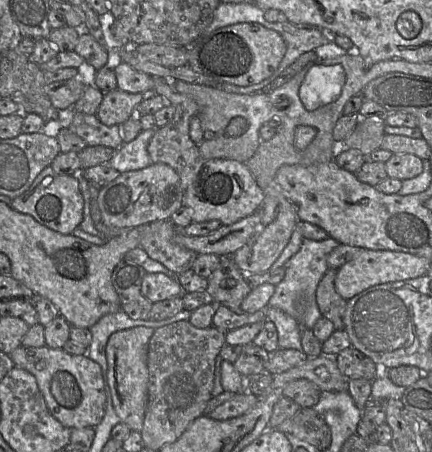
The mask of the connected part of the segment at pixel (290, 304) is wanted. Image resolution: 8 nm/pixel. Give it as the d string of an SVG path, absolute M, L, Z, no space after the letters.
M333 238L322 241L303 239L299 251L283 266L286 274L276 285L276 290L269 301L271 307L296 319L303 328L312 328L322 317L316 300L316 290L319 282L328 270L327 256L339 243Z

